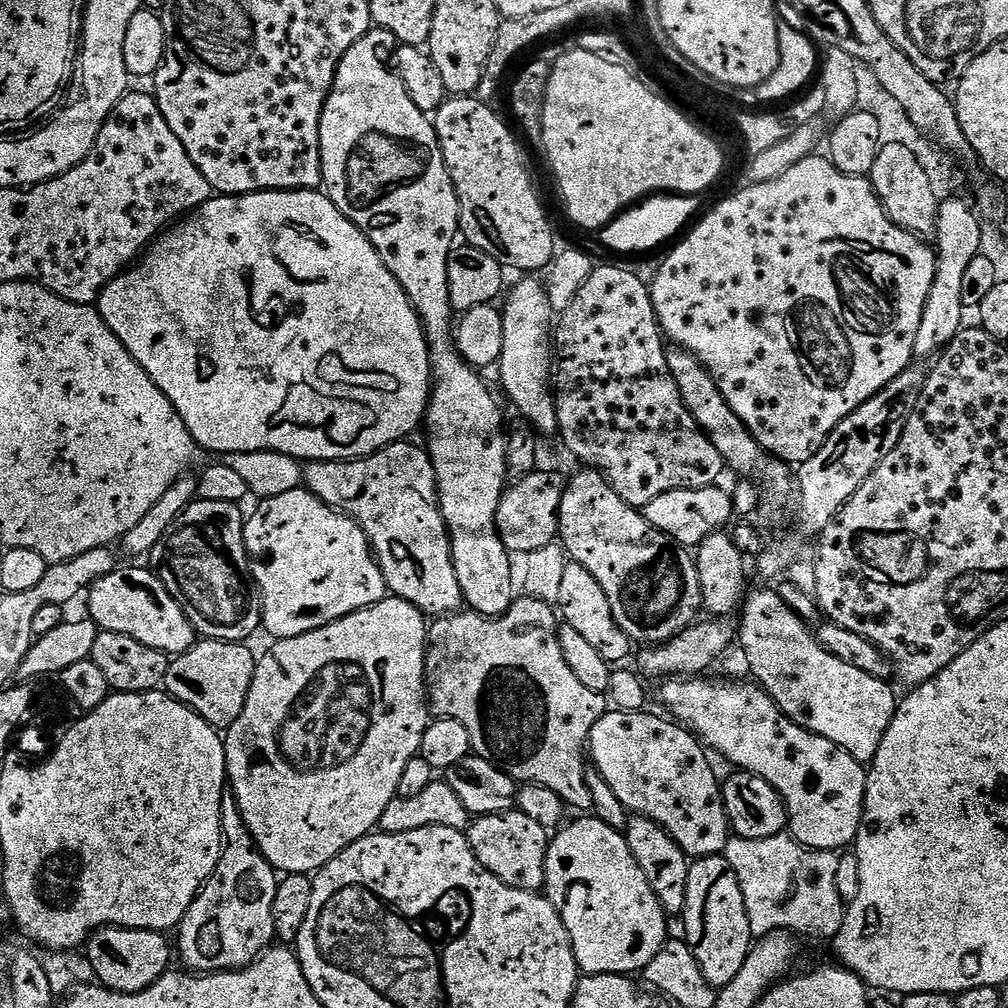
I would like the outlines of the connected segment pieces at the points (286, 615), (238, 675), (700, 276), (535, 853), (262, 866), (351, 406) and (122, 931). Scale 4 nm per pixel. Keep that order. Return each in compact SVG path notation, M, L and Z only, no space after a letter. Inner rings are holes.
M301 486L294 490L286 490L286 494L278 494L269 500L261 499L260 504L253 510L244 522L244 541L246 542L246 550L250 567L252 569L252 578L256 581L256 587L260 593L260 615L262 617L262 628L266 633L269 632L272 638L276 640L285 640L286 638L294 638L298 634L306 634L310 630L318 630L322 626L326 626L335 620L346 618L350 614L354 614L363 608L374 606L378 601L385 599L389 595L388 583L382 574L380 564L376 561L372 554L372 545L369 544L366 534L362 530L362 526L352 517L347 516L344 512L340 512L336 508L331 508L326 502L322 502L307 488Z
M201 639L169 663L163 691L187 708L193 708L212 728L228 729L238 722L238 714L246 706L246 694L250 694L250 682L254 682L257 657L252 656L248 647L247 643L235 640Z
M813 154L802 158L802 162L790 166L790 170L786 170L786 174L778 174L778 178L766 182L759 191L756 192L740 192L737 196L728 196L713 212L705 211L703 215L701 215L696 229L692 231L686 239L679 241L679 243L669 251L673 252L661 262L660 269L656 272L656 277L650 280L652 305L656 311L656 320L660 324L661 333L663 333L667 339L669 336L669 338L672 339L671 343L675 345L675 347L682 348L686 352L693 352L693 354L696 355L698 362L702 362L702 366L707 368L708 373L714 378L718 390L722 390L722 398L726 398L726 402L730 402L730 410L734 410L734 414L738 414L738 418L742 418L742 422L750 430L750 434L764 447L765 452L775 456L777 460L783 460L784 463L789 466L799 466L810 458L814 458L814 454L818 454L818 450L826 442L826 438L836 429L838 422L842 422L851 412L858 410L858 406L862 406L870 398L874 398L874 394L878 394L878 390L882 390L887 384L894 382L894 378L898 378L898 374L902 374L907 368L913 367L914 338L918 338L918 326L922 323L922 310L926 310L926 298L930 296L930 286L934 286L936 254L925 241L914 234L910 234L906 230L902 230L886 214L886 210L882 206L878 194L872 188L872 181L869 177L842 174L842 170L838 170L832 164L831 160L825 158L823 155ZM756 207L760 207L760 225L758 225L756 229L752 229L747 228L744 224L740 224L740 220L747 218L748 211Z
M519 810L475 817L466 829L468 845L474 850L478 862L490 870L506 886L514 886L518 890L540 892L544 887L544 871L546 870L546 854L550 843L549 829L538 826L534 818L526 818Z
M226 794L222 798L222 818L220 819L220 834L222 837L222 847L220 850L220 860L216 864L214 874L204 883L200 893L197 894L195 902L190 906L190 910L185 914L183 922L181 922L178 935L180 935L180 948L178 944L178 956L184 959L183 967L191 970L196 974L207 974L210 972L227 972L238 968L247 968L261 952L265 951L276 940L276 931L274 930L274 894L278 883L278 873L276 869L271 868L266 862L266 858L258 850L258 846L254 842L254 838L250 834L250 830L246 826L246 822L242 818L242 814L238 810L236 800L231 794Z
M320 190L251 192L245 196L213 195L201 208L187 213L157 236L135 266L121 272L104 287L98 311L122 346L126 346L142 370L150 374L158 390L170 398L174 410L182 422L186 422L186 430L190 430L192 439L201 449L209 448L219 454L281 452L301 462L358 460L361 456L379 452L388 444L408 438L425 423L428 414L428 399L434 387L432 355L420 315L366 234L362 234L354 222L347 220L338 206L334 206L332 199Z
M115 926L97 928L86 941L86 955L93 966L95 979L103 987L115 992L141 992L169 971L171 964L168 963L172 956L174 960L174 948L168 945L168 939L163 932Z

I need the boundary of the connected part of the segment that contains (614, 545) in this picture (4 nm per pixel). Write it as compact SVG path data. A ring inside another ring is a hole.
M587 466L579 470L581 472L567 477L564 486L560 503L559 543L564 543L565 550L572 555L569 556L571 563L581 564L590 570L598 586L606 590L614 622L618 622L618 626L633 642L640 646L651 646L673 640L682 630L697 623L704 607L693 553L677 540L671 540L666 534L654 530L654 526L646 522L641 509L631 508L622 502L602 473Z

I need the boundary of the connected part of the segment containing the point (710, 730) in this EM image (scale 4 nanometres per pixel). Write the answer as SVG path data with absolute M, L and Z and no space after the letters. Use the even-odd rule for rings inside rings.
M668 678L663 681L664 684L660 688L660 700L673 712L671 715L683 727L687 728L689 732L695 734L709 749L717 748L733 767L741 771L753 773L755 776L762 778L764 781L770 782L776 790L778 790L781 798L784 800L784 805L787 806L788 812L788 832L790 836L802 846L811 850L828 850L839 851L840 848L848 845L848 847L855 841L858 832L858 826L861 825L862 814L864 813L865 802L865 782L867 780L867 769L865 765L860 764L857 760L849 754L842 747L838 747L836 743L830 742L829 739L822 738L821 735L816 735L813 732L806 730L804 727L798 726L792 719L786 718L785 714L773 702L767 691L760 685L754 682L736 682L734 684L711 684L710 681L704 680L708 678Z

